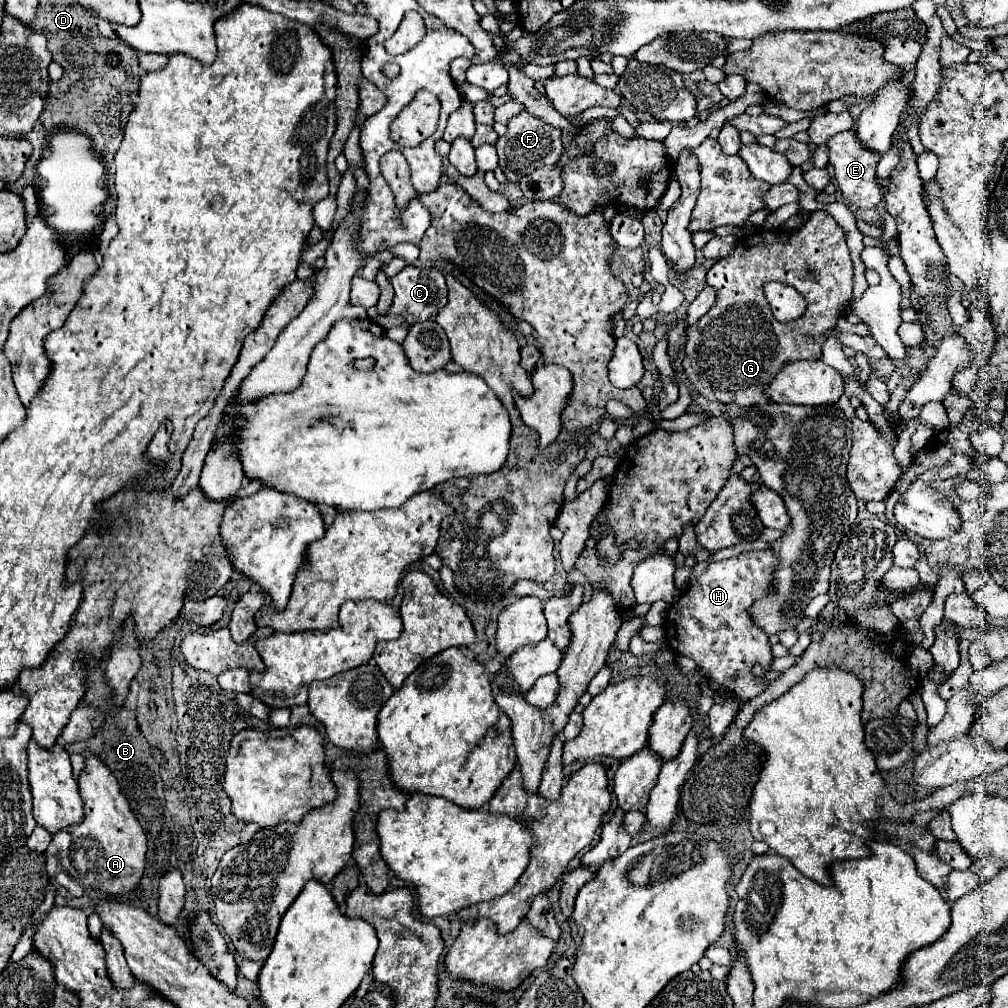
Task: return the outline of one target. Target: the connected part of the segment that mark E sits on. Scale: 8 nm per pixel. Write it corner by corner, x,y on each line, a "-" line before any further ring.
854,131
838,133
826,145
830,147
830,163
834,165
834,183
840,187
844,201
860,209
876,207
882,199
882,189
876,183
876,165
880,155
866,151
854,137

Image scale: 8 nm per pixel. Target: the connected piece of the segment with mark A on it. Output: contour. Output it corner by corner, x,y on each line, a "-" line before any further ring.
94,753
84,757
84,769
78,775
78,787
84,801
84,819
74,827
66,827
54,833
48,855
54,855
62,869
72,875
72,881
84,889
96,889
102,893
124,895
138,885
144,873
146,859
146,835
136,817
132,815
128,801
120,793
118,781
110,767

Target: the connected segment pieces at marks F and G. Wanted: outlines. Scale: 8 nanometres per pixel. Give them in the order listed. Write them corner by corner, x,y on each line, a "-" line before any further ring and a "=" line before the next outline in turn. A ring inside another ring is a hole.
524,111
524,113
510,119
508,133
498,137
496,149
498,149
498,157
500,157
498,165
506,173
508,181
520,181
524,175
532,173
538,167
558,163
560,153
562,153
562,131
558,131
556,127
550,127
542,119
=
814,211
810,213
810,219
800,231
782,231
782,229
756,231
754,235
742,237
736,249
728,257
718,259
712,265
712,269
706,275
706,283
716,289
716,303
702,319
698,319
698,323
688,327
686,357
682,361
688,381
694,385
694,389
700,395
704,395
710,401
736,403
740,407
762,405
770,401
764,389
768,387
768,383
772,383
774,373
778,373
788,361
822,359
822,343
828,339
828,331
836,327
838,317
842,317
854,301
852,295
854,263
850,259
850,249
846,245
846,239
848,233
836,223
836,219
830,213
-
766,281
780,281
800,291
808,303
806,313
790,323
776,321
762,293
-
756,331
762,331
762,341
756,339
754,343

